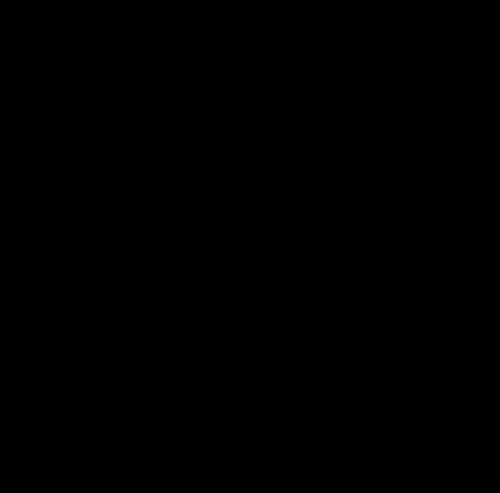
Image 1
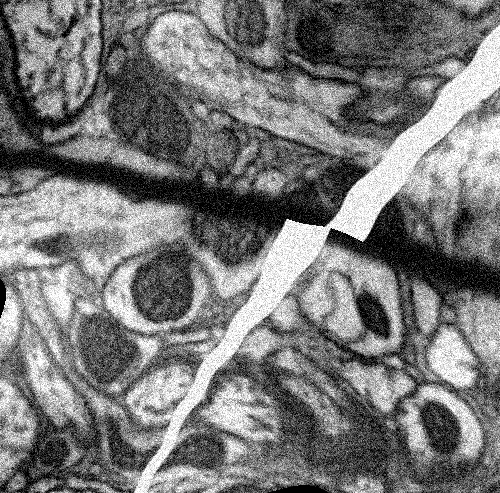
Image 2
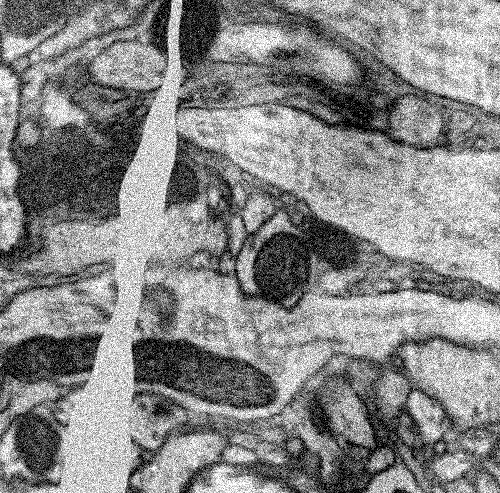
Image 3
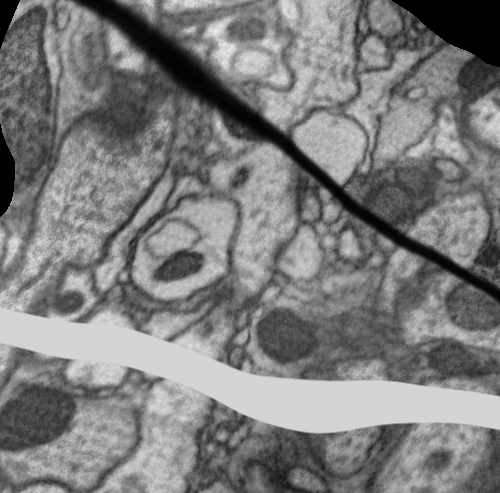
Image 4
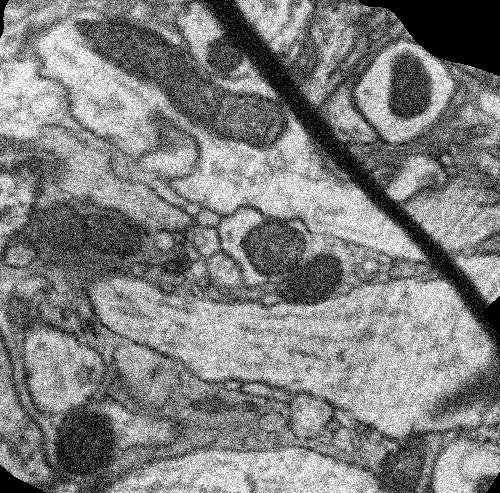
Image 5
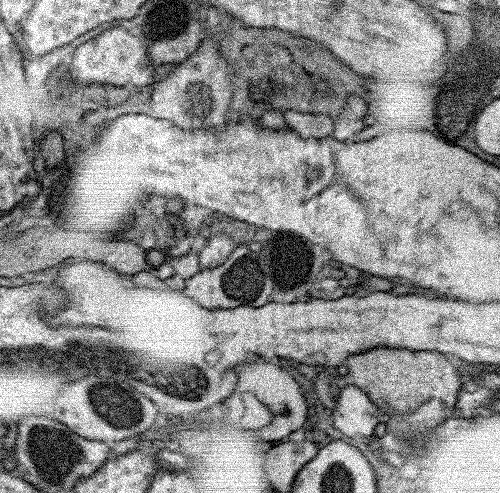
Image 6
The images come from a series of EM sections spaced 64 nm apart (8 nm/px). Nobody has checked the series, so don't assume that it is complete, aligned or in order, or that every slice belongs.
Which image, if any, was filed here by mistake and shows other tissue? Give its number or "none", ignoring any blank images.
none

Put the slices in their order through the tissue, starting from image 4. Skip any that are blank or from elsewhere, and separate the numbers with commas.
4, 2, 6, 5, 3

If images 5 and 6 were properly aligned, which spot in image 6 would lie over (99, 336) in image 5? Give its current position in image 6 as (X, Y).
(140, 103)

